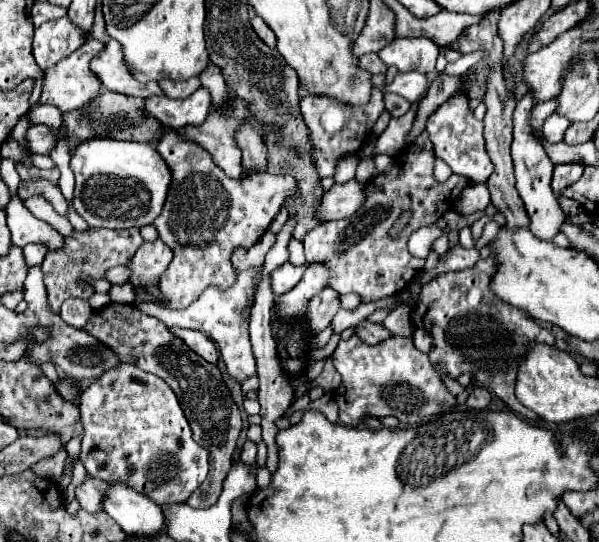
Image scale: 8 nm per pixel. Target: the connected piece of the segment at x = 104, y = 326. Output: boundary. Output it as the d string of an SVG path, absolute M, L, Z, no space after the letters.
M109 304L101 310L95 310L83 330L107 344L107 348L115 350L121 362L133 362L141 370L163 378L171 386L193 430L193 438L209 452L209 476L191 494L187 504L193 508L213 506L223 490L223 480L231 468L231 456L237 450L237 438L241 432L239 408L233 402L219 368L215 364L209 364L191 348L187 348L181 340L171 336L169 328L161 320L147 316L129 304Z

